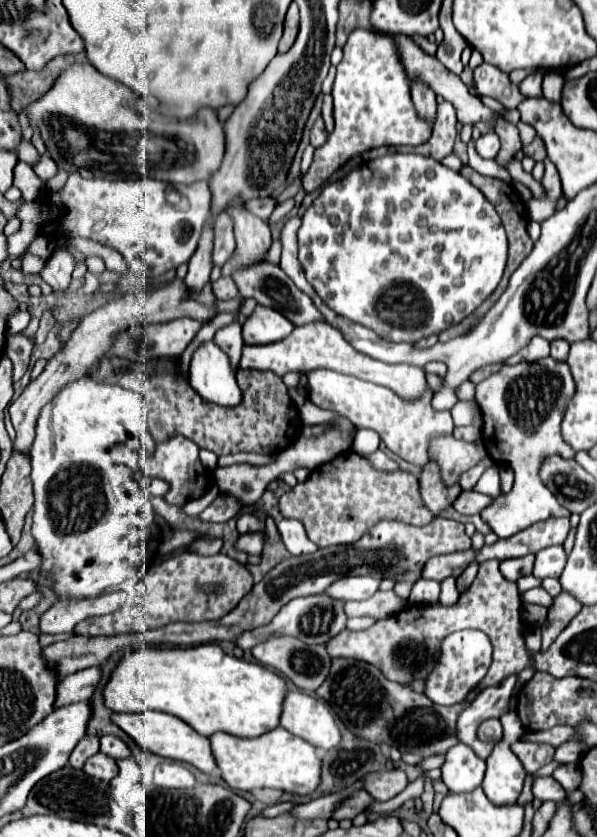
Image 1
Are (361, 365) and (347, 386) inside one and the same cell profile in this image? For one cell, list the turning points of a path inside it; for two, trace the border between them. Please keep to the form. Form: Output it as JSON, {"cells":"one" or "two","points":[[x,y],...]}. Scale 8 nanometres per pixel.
{"cells":"two","points":[[306,373],[320,368],[335,370],[340,372],[340,374],[352,375],[366,382],[385,386],[399,394],[402,398],[405,398]]}

